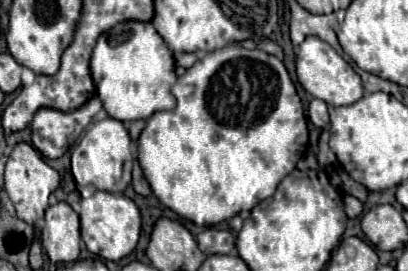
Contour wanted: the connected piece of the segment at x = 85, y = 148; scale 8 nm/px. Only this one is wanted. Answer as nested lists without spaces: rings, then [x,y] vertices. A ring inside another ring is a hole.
[[[108,117],[104,121],[94,123],[76,147],[76,155],[72,159],[74,179],[80,179],[84,185],[94,185],[100,191],[122,193],[130,185],[130,179],[132,179],[134,157],[132,157],[130,145],[132,141],[122,121]]]

